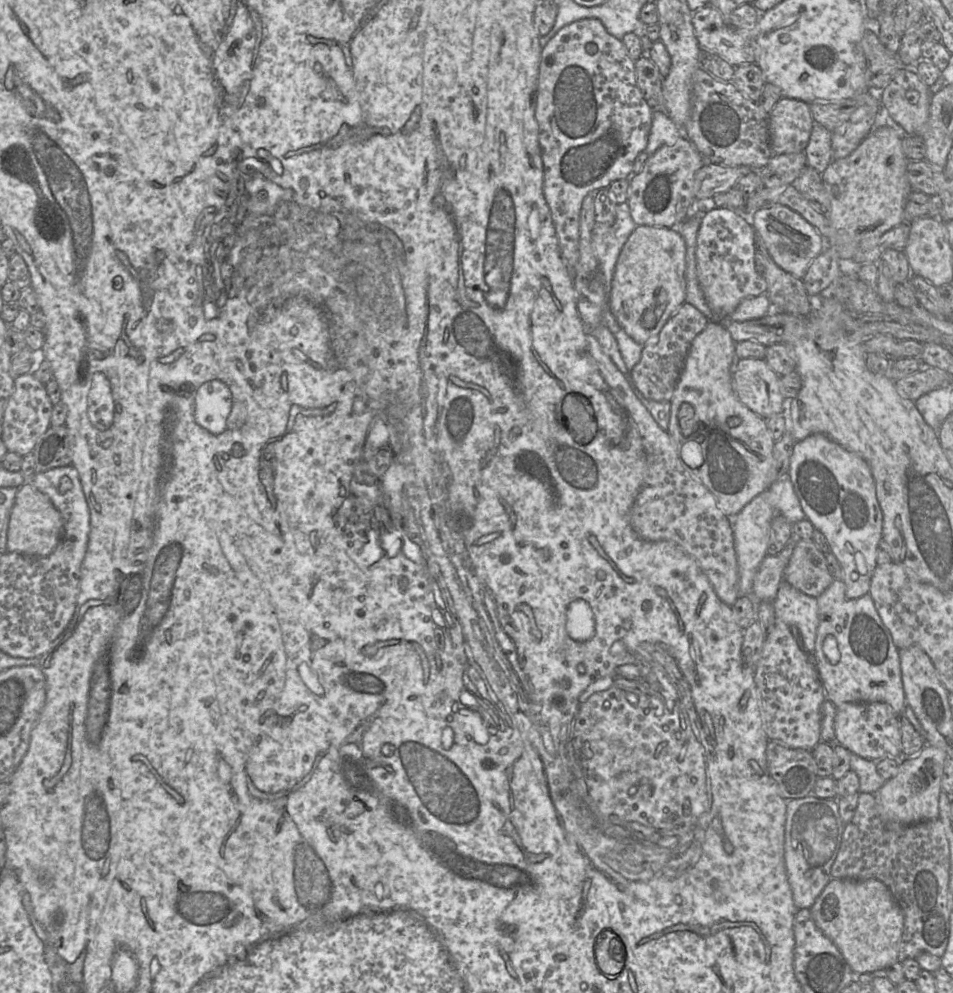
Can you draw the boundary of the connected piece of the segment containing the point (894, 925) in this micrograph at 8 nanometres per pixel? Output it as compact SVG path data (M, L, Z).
M831 879L809 910L817 928L839 949L855 974L884 970L898 962L904 915L881 881Z

